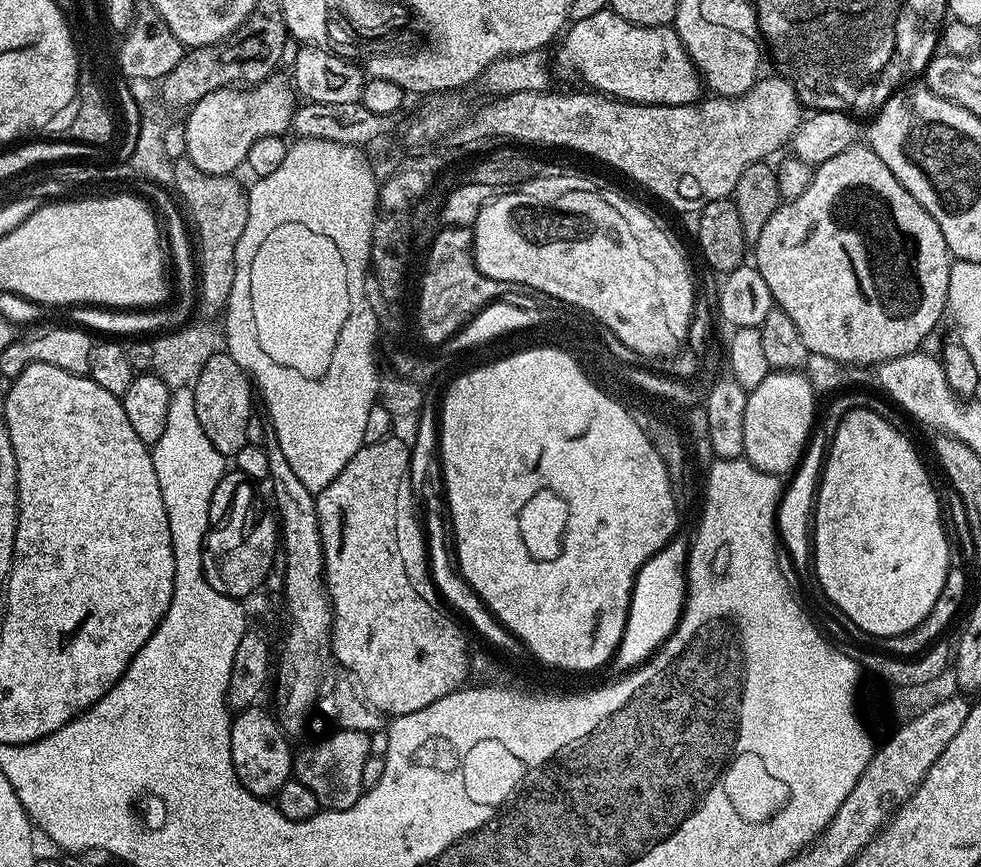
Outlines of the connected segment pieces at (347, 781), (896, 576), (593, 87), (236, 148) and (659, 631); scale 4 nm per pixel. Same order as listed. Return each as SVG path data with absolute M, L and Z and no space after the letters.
M340 728L329 734L325 740L317 742L313 748L299 749L294 760L295 779L310 786L314 798L318 798L321 809L341 812L358 802L366 789L362 782L362 770L366 767L366 758L373 755L373 737L366 732L355 732Z
M856 408L850 414L846 414L837 426L837 432L833 434L832 441L828 445L823 471L820 473L814 509L814 531L811 533L814 545L814 568L816 564L816 580L820 583L822 591L828 595L828 600L853 624L865 632L863 635L897 636L906 634L934 610L934 602L938 602L938 594L942 594L942 586L946 582L946 574L950 567L948 561L948 536L944 533L944 524L940 521L940 500L936 497L936 488L916 453L916 448L888 421L887 415L872 412L868 408Z
M606 7L588 18L571 21L559 44L560 50L556 54L556 60L554 56L555 67L557 69L560 67L570 76L576 75L584 83L581 85L585 89L601 96L610 96L614 100L625 100L631 104L661 104L662 106L695 104L701 99L702 77L697 71L696 63L692 61L690 54L684 49L684 44L678 38L675 27L634 26L634 22L626 22L626 18L618 18L618 14L613 12L611 7Z
M273 74L260 84L219 88L191 105L188 120L183 121L186 158L206 174L226 176L247 161L250 146L258 138L284 136L291 129L292 115L298 107L293 85L285 77L284 80L280 74Z
M673 538L658 554L648 559L636 574L636 584L632 587L632 601L628 607L628 621L624 636L616 648L614 664L627 674L649 660L653 652L672 635L686 595L686 565L690 551L689 541Z

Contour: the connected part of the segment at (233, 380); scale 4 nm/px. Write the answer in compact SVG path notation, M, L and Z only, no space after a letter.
M227 350L216 351L202 368L190 394L196 420L200 423L205 438L212 443L213 450L228 458L234 458L238 450L248 444L246 426L250 426L250 418L254 414L254 385L248 373L244 371L244 365L239 364Z

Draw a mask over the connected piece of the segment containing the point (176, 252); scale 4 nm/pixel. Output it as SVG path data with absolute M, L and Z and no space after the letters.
M141 179L139 183L140 183L140 189L138 189L139 195L143 197L145 201L149 202L153 196L160 196L160 206L154 211L157 216L159 216L162 212L164 212L163 216L159 217L158 220L159 220L159 223L162 225L163 235L166 237L166 252L167 252L167 255L170 257L170 272L171 272L171 275L174 277L174 287L171 289L168 299L165 300L163 304L158 304L154 308L106 308L103 306L76 306L76 307L73 307L71 309L71 312L72 312L71 323L73 325L79 326L87 330L89 333L92 333L92 334L97 334L96 332L104 332L100 334L107 334L109 337L112 337L112 338L125 338L124 336L128 336L127 338L152 338L152 337L155 337L157 334L161 334L165 332L173 332L176 329L183 328L185 325L189 323L189 321L193 319L193 317L191 317L192 311L194 311L195 308L198 308L198 261L194 255L194 240L193 240L193 237L190 235L190 228L189 228L189 225L186 223L185 213L182 211L181 205L178 203L177 197L173 195L173 193L169 191L169 189L165 187L165 185L152 183L152 181L145 180L145 179Z

